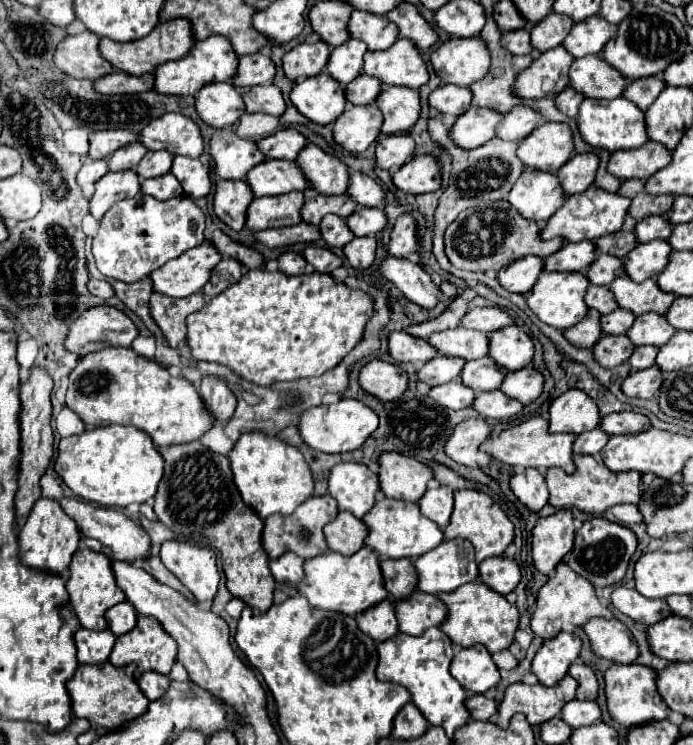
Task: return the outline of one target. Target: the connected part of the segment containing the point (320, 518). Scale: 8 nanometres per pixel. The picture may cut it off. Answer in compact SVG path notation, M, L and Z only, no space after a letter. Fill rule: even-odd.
M329 495L323 497L309 497L301 507L295 509L291 515L271 515L265 519L265 527L261 533L261 545L267 551L269 559L277 559L281 553L297 553L303 559L317 557L321 553L327 553L327 543L323 537L323 527L337 517L337 501L333 501Z

